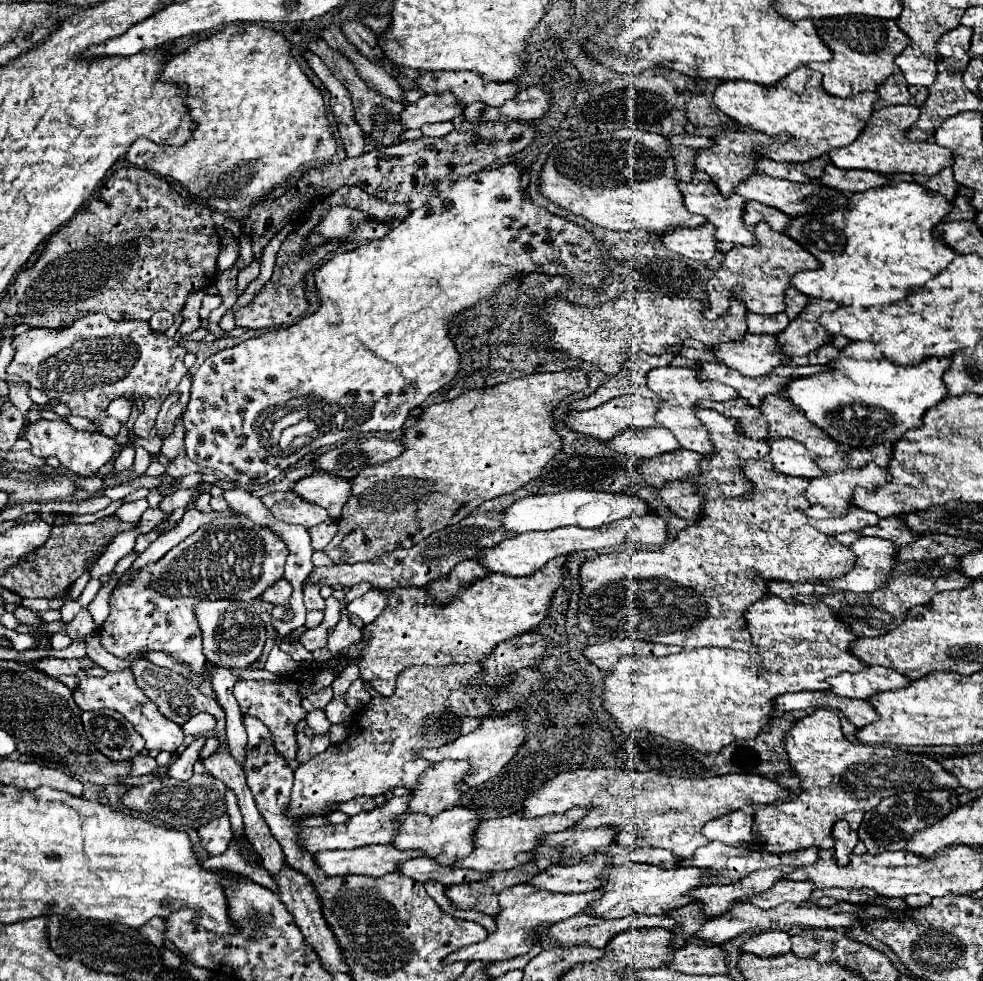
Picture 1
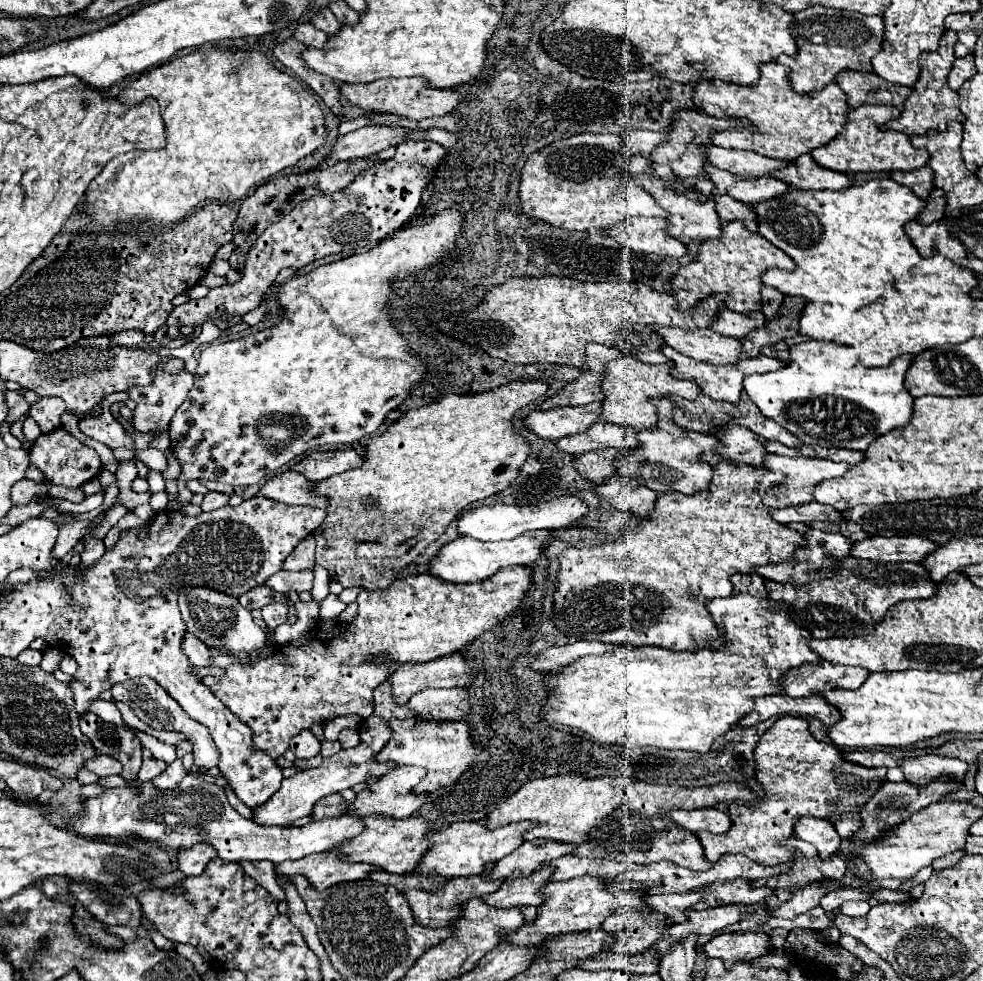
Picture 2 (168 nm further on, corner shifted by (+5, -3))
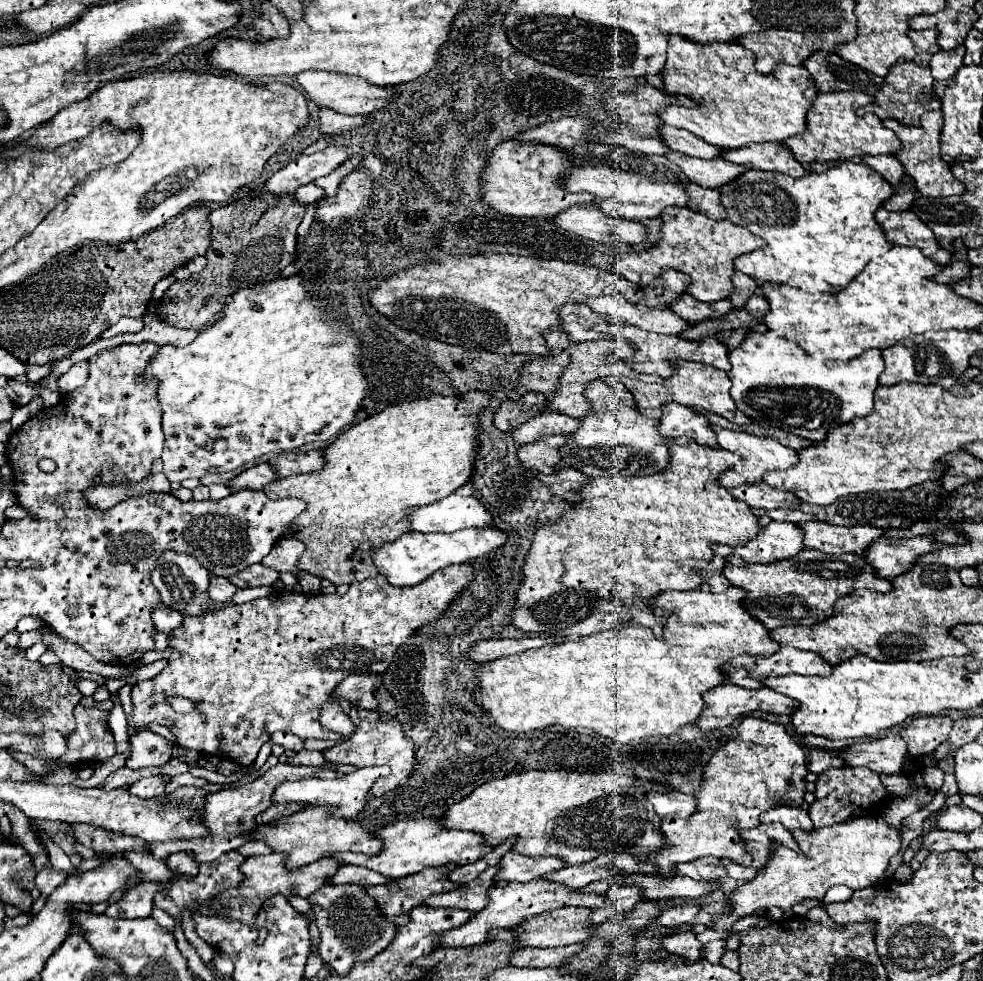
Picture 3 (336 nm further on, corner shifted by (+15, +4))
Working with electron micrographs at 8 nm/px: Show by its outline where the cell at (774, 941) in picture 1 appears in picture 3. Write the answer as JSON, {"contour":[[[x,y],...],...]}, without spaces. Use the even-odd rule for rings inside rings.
{"contour":[[[678,931],[678,933],[672,933],[670,937],[664,939],[664,947],[672,955],[682,955],[690,961],[700,961],[704,943],[698,941],[696,933],[692,933],[692,931]]]}

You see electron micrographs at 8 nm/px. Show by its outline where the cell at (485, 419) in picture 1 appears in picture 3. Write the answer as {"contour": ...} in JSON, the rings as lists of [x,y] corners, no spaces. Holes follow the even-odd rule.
{"contour":[[[468,391],[460,397],[430,395],[386,407],[384,411],[340,433],[340,437],[324,449],[328,457],[328,465],[324,469],[284,477],[268,485],[264,493],[270,499],[298,497],[308,503],[308,509],[296,521],[292,521],[290,531],[286,533],[288,537],[296,537],[306,545],[306,551],[300,557],[300,569],[320,579],[328,579],[332,585],[350,585],[354,581],[376,577],[378,569],[372,559],[374,551],[396,541],[404,533],[412,533],[408,511],[436,503],[470,481],[474,471],[472,463],[478,459],[480,449],[480,415],[488,405],[490,395],[486,391]]]}

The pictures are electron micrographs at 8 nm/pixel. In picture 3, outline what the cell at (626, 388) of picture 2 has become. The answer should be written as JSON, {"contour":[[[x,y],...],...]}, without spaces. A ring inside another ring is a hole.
{"contour":[[[600,339],[600,341],[588,341],[588,343],[584,341],[578,347],[572,347],[572,361],[560,379],[560,387],[552,397],[548,397],[550,409],[560,411],[570,417],[586,417],[588,413],[592,413],[592,403],[584,393],[588,383],[602,379],[610,373],[636,377],[636,373],[626,367],[626,361],[632,359],[634,355],[636,355],[636,351],[632,349],[632,345],[626,345],[624,341],[616,341],[616,339]]]}

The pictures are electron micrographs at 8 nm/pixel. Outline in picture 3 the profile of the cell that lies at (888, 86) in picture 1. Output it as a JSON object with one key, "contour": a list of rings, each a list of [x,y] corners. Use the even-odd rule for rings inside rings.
{"contour":[[[814,53],[812,57],[808,57],[806,69],[814,77],[818,91],[822,93],[862,91],[868,95],[876,95],[884,85],[882,77],[860,69],[858,65],[842,59],[836,53]]]}

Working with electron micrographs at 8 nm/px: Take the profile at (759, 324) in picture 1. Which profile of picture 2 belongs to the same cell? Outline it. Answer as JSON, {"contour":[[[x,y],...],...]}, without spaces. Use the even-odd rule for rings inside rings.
{"contour":[[[722,308],[722,312],[718,312],[718,320],[714,320],[710,328],[718,334],[740,340],[748,332],[758,330],[762,324],[766,324],[762,312],[732,312],[730,308]]]}

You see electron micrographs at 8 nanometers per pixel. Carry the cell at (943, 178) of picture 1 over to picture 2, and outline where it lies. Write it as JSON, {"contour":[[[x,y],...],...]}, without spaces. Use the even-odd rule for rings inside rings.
{"contour":[[[922,166],[922,168],[916,168],[916,170],[910,170],[910,172],[890,172],[890,178],[896,180],[898,184],[910,188],[912,194],[916,194],[918,198],[924,198],[930,194],[930,190],[934,188],[932,184],[932,172],[928,166]]]}

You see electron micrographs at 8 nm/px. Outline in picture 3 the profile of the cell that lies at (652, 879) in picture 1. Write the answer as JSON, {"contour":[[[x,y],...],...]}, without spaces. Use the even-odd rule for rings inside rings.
{"contour":[[[536,879],[536,881],[530,881],[530,883],[508,883],[504,887],[496,887],[492,889],[490,893],[490,901],[488,905],[476,913],[476,917],[472,917],[472,921],[468,921],[468,925],[462,925],[460,929],[450,929],[448,933],[444,933],[442,941],[444,941],[444,947],[470,947],[470,945],[480,945],[484,941],[488,941],[488,933],[492,929],[498,929],[498,927],[516,927],[536,915],[542,915],[542,913],[548,913],[548,911],[554,911],[554,909],[560,909],[560,907],[570,907],[570,905],[576,905],[576,907],[600,907],[604,903],[604,895],[596,895],[596,893],[582,893],[578,889],[572,889],[572,887],[566,887],[562,883],[554,883],[554,881],[548,881],[548,879]]]}

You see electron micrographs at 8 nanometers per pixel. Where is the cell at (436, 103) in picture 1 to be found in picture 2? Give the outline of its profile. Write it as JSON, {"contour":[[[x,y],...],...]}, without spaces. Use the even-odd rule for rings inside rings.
{"contour":[[[364,126],[336,140],[324,164],[330,162],[346,162],[354,158],[366,158],[374,152],[400,144],[410,130],[406,128],[390,128],[390,126]]]}

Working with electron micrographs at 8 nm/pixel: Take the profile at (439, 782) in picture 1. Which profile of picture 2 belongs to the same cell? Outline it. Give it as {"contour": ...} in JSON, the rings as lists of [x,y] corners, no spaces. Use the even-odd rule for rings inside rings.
{"contour":[[[398,766],[398,768],[392,768],[390,772],[386,772],[386,776],[380,776],[368,788],[358,792],[356,798],[352,802],[348,802],[346,812],[352,814],[352,816],[376,814],[376,816],[388,816],[388,818],[408,818],[424,804],[424,798],[420,798],[420,796],[416,796],[412,792],[414,784],[418,784],[418,780],[424,778],[424,774],[426,774],[426,770],[418,768],[418,766]]]}

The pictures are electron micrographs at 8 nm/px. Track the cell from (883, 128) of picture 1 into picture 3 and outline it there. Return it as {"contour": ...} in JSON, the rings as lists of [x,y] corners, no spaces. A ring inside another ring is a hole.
{"contour":[[[833,91],[818,93],[814,101],[814,109],[808,111],[808,127],[804,133],[790,137],[786,145],[796,155],[800,163],[814,163],[814,161],[848,161],[866,155],[894,155],[902,149],[902,143],[896,139],[896,133],[886,129],[884,123],[868,113],[864,117],[856,117],[856,109],[874,101],[859,91]]]}

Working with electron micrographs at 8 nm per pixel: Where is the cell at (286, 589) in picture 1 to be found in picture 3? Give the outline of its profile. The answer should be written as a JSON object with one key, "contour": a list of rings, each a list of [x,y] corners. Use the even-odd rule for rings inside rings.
{"contour":[[[212,577],[212,585],[208,589],[208,595],[216,601],[216,603],[230,603],[234,593],[238,591],[240,587],[232,585],[228,579],[220,579],[220,577]]]}

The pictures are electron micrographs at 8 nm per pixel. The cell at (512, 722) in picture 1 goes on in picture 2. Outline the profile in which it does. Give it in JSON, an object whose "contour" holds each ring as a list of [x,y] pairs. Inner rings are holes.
{"contour":[[[394,718],[390,720],[390,730],[392,730],[392,738],[386,742],[386,748],[382,748],[382,752],[378,752],[374,760],[394,762],[398,766],[412,764],[412,766],[426,768],[424,780],[418,786],[414,786],[414,792],[418,794],[454,784],[464,770],[488,758],[488,750],[478,748],[470,740],[470,726],[462,720],[458,722],[458,720],[416,720],[416,718],[398,720]]]}

